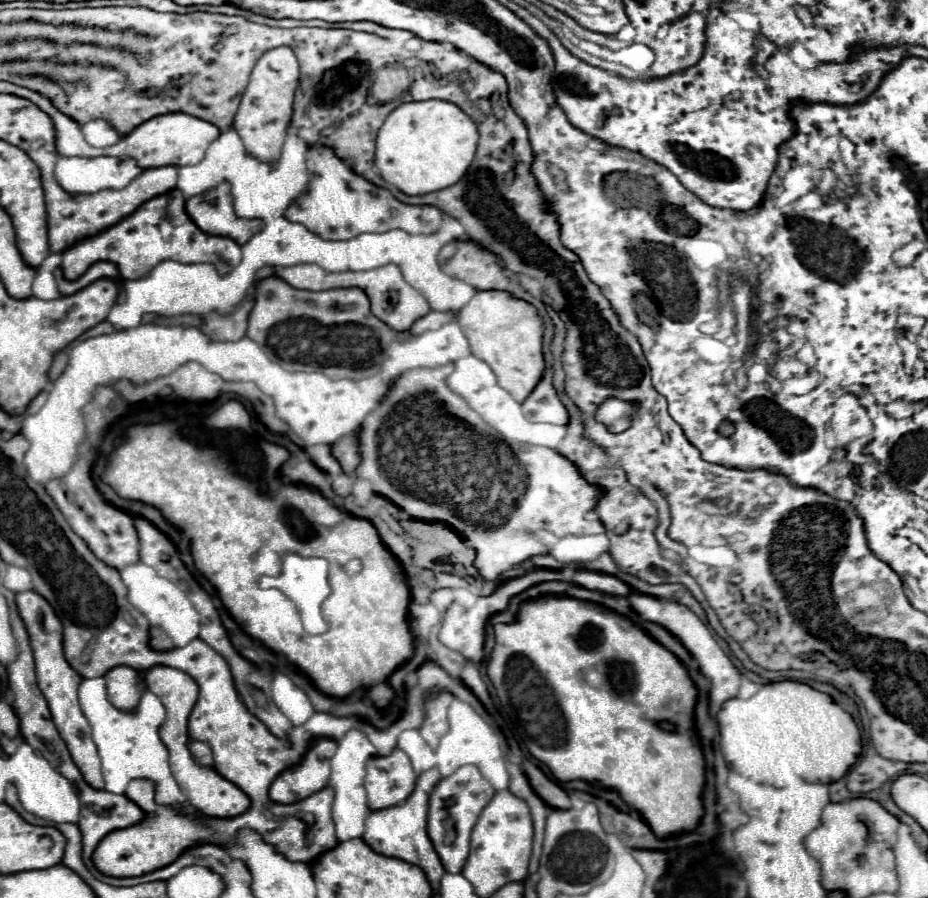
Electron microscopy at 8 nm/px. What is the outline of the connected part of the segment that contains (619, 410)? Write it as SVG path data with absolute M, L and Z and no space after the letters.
M606 400L596 412L596 420L608 424L612 432L622 432L628 428L632 416L632 404L624 404L622 400Z

